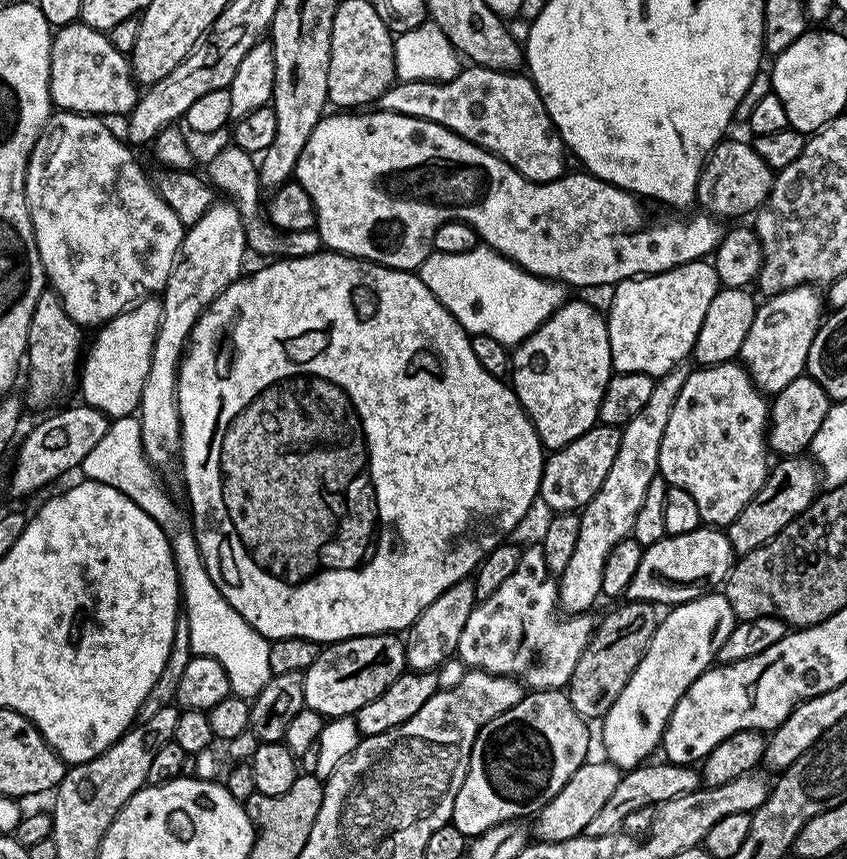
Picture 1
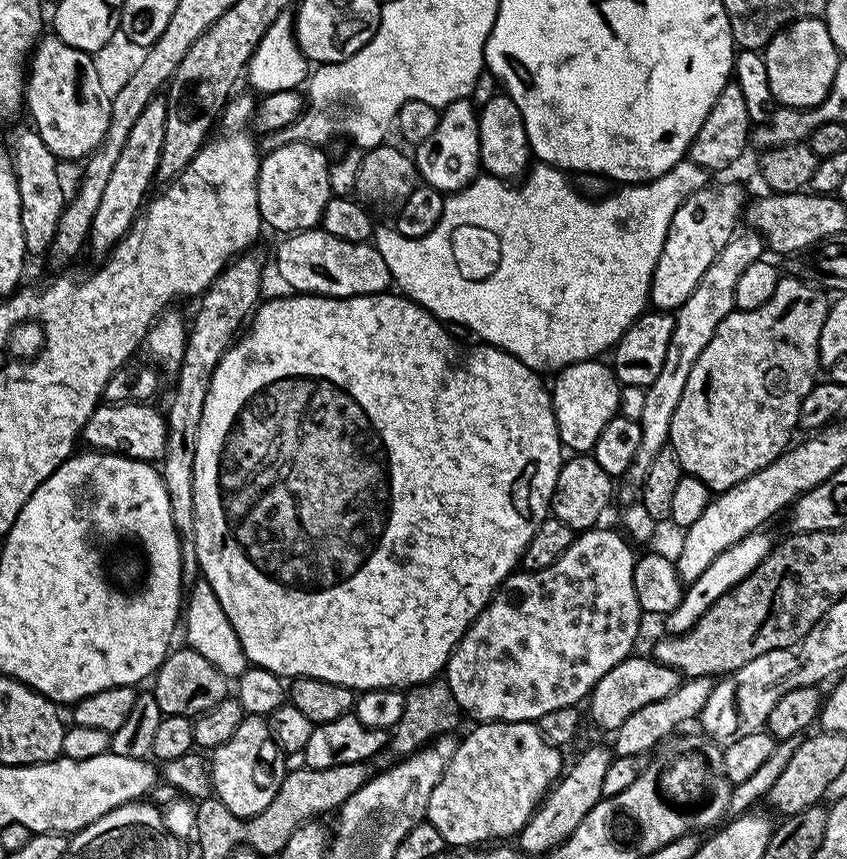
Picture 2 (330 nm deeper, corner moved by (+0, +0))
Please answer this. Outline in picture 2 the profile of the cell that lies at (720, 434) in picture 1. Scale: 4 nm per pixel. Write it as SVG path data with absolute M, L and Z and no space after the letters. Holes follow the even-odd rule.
M788 274L778 282L770 302L745 312L733 310L729 316L722 318L714 338L710 338L706 350L702 350L702 354L698 354L698 362L694 362L694 367L690 370L690 378L686 378L686 386L682 390L682 399L678 401L678 410L674 410L674 418L670 418L668 444L678 458L681 473L706 482L706 486L711 488L713 493L719 494L734 487L738 482L750 478L758 470L770 466L770 462L774 462L789 447L790 441L788 439L791 438L792 431L797 431L800 423L800 403L802 398L806 398L806 394L810 394L813 383L817 379L816 368L821 367L818 338L822 334L822 322L826 322L830 307L829 297L826 298L823 295L827 296L823 291L813 287L809 281Z

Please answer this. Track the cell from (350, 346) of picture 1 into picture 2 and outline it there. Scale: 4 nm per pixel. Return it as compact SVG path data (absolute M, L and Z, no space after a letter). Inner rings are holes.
M386 291L373 296L287 295L280 296L277 300L265 299L257 307L246 331L218 362L212 375L210 390L206 394L206 406L202 406L202 422L198 426L198 450L194 450L194 538L200 576L210 582L226 618L230 618L230 626L234 626L234 634L238 634L238 642L242 642L242 650L249 665L270 670L281 678L322 678L326 682L338 682L360 692L368 692L371 688L407 690L416 684L437 679L447 669L448 659L456 649L456 644L463 638L464 631L472 625L472 621L484 609L485 604L496 595L496 589L517 571L520 555L526 550L530 538L534 538L540 523L549 519L554 482L558 478L562 463L562 445L560 431L556 425L556 412L552 409L552 393L546 384L544 388L543 382L540 381L543 380L541 373L533 372L518 358L500 348L493 348L491 344L467 344L457 340L441 321L403 294L392 296L391 291Z

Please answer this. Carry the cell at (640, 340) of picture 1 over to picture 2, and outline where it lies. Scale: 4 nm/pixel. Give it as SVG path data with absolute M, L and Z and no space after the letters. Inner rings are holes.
M720 184L717 188L705 186L700 188L674 214L658 266L654 266L650 304L653 309L675 313L694 294L694 286L702 282L702 274L722 254L726 242L737 231L737 220L746 207L746 195L736 184Z

